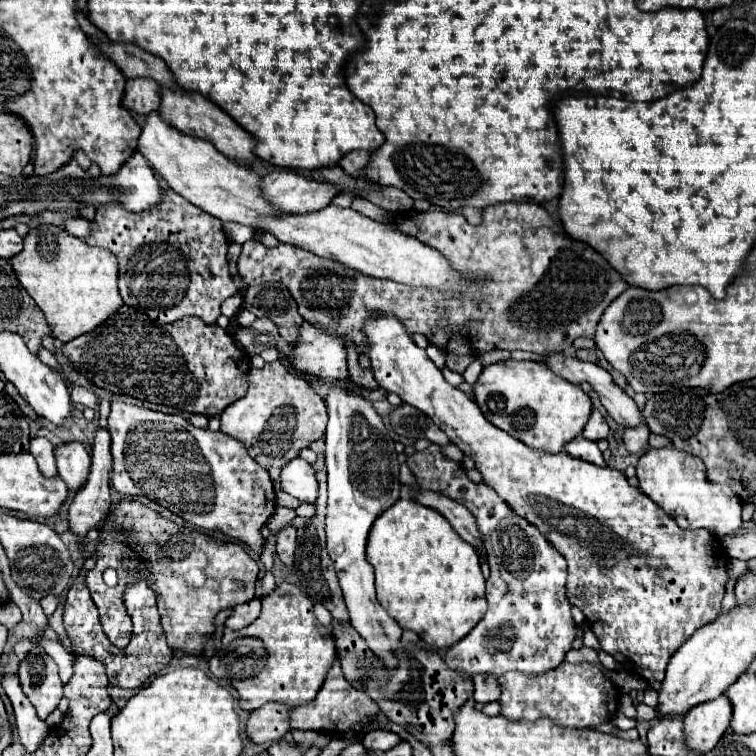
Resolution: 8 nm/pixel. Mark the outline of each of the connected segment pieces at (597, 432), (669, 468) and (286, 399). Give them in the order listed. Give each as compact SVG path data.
M595 408L595 410L593 410L593 414L591 414L591 418L589 418L589 422L585 424L585 428L583 428L581 436L583 436L583 438L587 438L587 440L597 442L597 440L607 438L607 434L609 434L609 426L607 426L607 422L605 422L603 414Z
M657 448L647 450L637 464L637 480L641 492L645 492L655 504L659 504L673 520L685 530L705 528L715 536L733 536L741 530L741 502L735 498L733 490L723 484L705 480L705 464L701 458L675 450L675 448Z
M281 360L265 364L261 370L249 372L247 394L227 406L221 420L221 432L239 440L247 454L265 470L283 468L299 456L303 448L325 434L327 410L325 402L299 374L291 372Z

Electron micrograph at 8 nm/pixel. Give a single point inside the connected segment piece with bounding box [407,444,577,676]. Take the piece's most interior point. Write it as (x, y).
(528, 627)

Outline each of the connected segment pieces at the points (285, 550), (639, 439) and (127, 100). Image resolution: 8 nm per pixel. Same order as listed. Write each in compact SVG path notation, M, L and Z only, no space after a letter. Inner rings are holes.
M285 526L277 534L277 558L291 568L295 562L295 548L297 548L297 532L291 526Z
M639 426L639 428L627 428L623 432L623 444L629 452L645 452L647 446L647 438L649 438L649 428L647 426Z
M131 78L125 84L121 106L135 114L147 116L159 108L159 100L159 84L151 78Z

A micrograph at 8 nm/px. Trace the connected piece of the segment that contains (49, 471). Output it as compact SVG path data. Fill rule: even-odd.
M33 438L29 452L35 456L39 470L45 476L49 476L49 478L57 476L57 466L55 466L55 458L53 458L53 444L47 438Z

